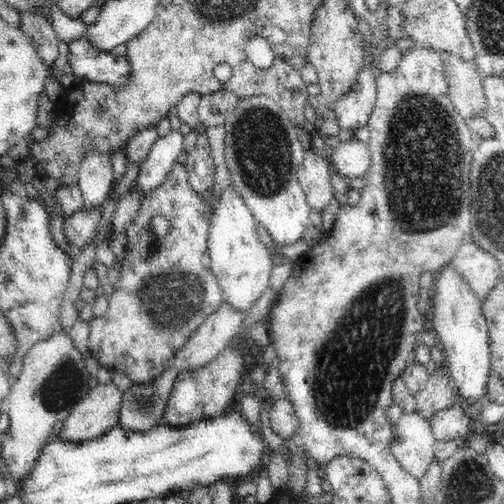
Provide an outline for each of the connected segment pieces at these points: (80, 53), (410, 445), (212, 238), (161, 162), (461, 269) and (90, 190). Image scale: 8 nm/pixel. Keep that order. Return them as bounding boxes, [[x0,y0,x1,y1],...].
[[68,35,131,89],[391,410,436,480],[208,184,273,313],[130,130,184,197],[451,240,499,302],[77,150,114,210]]

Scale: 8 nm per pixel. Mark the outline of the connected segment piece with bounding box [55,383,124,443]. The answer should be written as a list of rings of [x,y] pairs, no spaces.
[[[113,383],[98,384],[78,401],[63,420],[62,430],[55,438],[64,442],[82,442],[95,439],[118,425],[117,416],[124,392]]]

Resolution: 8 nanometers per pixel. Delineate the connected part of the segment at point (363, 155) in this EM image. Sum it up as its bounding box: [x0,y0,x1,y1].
[330,138,370,178]

